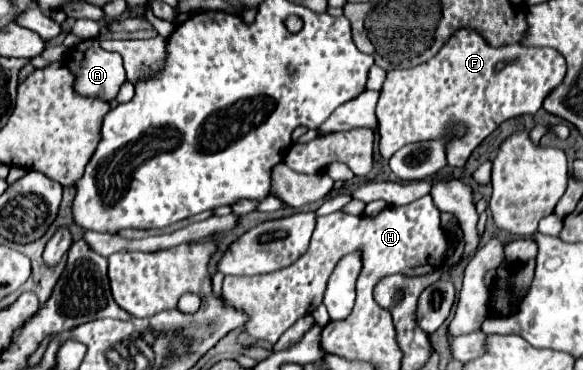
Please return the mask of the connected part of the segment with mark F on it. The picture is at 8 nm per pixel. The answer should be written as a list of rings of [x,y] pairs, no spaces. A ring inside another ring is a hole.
[[[457,30],[449,42],[439,50],[433,60],[409,68],[409,70],[391,70],[387,72],[387,80],[381,88],[381,98],[377,102],[377,120],[379,120],[379,152],[383,158],[391,158],[399,148],[413,142],[425,140],[443,140],[447,130],[455,126],[465,126],[463,136],[449,138],[445,142],[447,162],[449,166],[463,166],[471,152],[505,120],[535,114],[549,90],[554,90],[565,76],[565,60],[553,48],[521,48],[519,44],[491,48],[487,42],[473,30]],[[503,62],[505,68],[495,72],[495,64]]]

